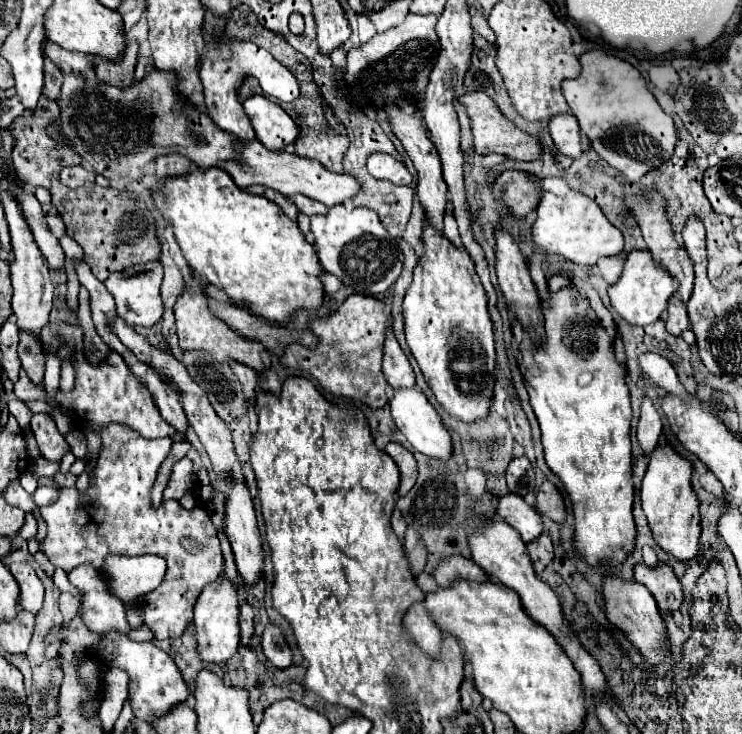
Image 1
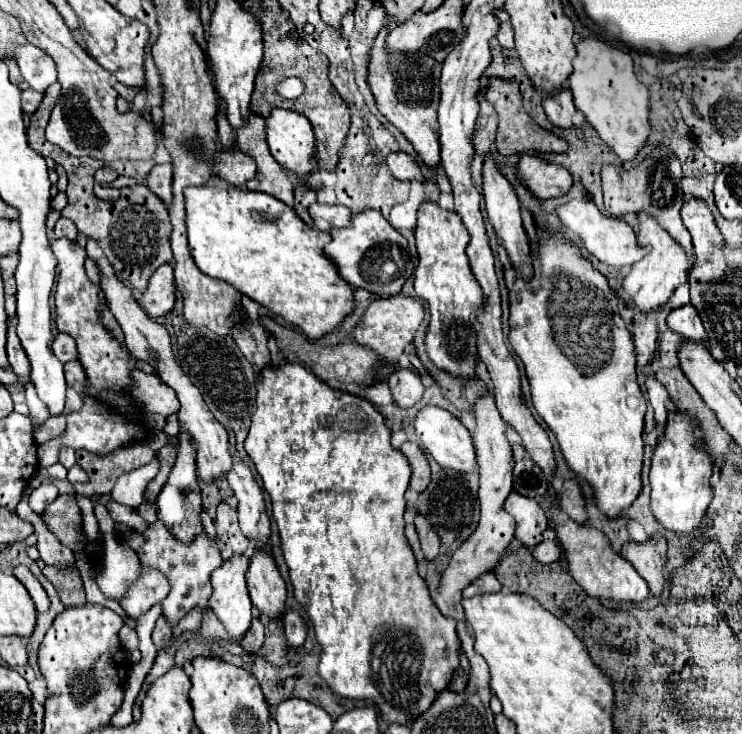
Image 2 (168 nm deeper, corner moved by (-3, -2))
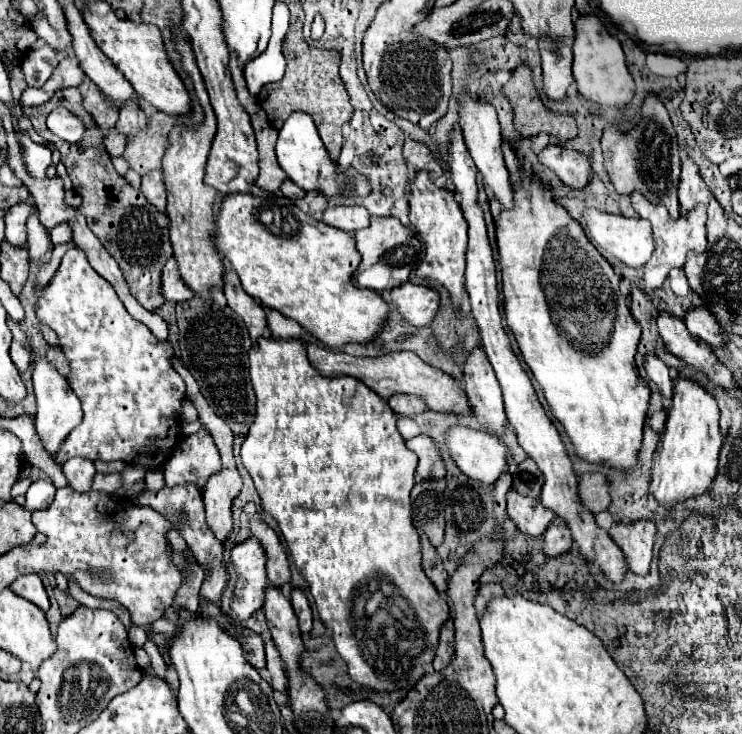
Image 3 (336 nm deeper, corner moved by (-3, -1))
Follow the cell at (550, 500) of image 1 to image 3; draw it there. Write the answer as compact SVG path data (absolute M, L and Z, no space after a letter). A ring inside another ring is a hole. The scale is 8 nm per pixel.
M598 472L578 476L578 496L580 496L580 502L586 510L590 510L594 514L600 510L606 510L610 504L606 478Z

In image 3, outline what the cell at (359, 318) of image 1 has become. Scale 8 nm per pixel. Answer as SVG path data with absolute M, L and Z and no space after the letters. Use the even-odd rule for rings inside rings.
M408 282L390 290L390 296L392 296L392 304L398 308L404 322L414 328L430 326L440 306L438 292Z

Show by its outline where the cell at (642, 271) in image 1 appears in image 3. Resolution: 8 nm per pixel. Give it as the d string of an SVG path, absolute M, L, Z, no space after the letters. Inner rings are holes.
M632 194L632 206L634 210L638 212L640 218L648 220L652 224L652 230L654 230L654 252L652 252L652 258L644 264L644 288L646 290L656 290L664 284L668 272L672 268L684 268L686 264L686 256L688 252L696 252L696 254L702 254L706 252L708 248L708 240L706 240L706 228L704 228L704 208L696 208L692 210L686 218L680 218L680 220L670 220L668 216L668 210L664 206L654 206L650 204L644 196L640 194Z

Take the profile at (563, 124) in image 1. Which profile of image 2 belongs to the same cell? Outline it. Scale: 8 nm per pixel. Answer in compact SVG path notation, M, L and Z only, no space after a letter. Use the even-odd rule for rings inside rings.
M560 89L560 93L556 93L556 97L544 99L542 101L542 107L544 107L548 119L554 125L558 125L562 129L572 127L572 113L576 111L576 107L574 107L570 89Z

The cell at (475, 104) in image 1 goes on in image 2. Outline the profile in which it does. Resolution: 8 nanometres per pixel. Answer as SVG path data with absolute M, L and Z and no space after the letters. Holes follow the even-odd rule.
M490 79L490 87L486 89L486 99L496 107L498 111L498 133L496 133L496 145L498 151L502 155L514 155L514 153L522 153L522 151L534 151L534 153L564 153L568 149L568 141L542 129L524 109L522 105L522 95L518 89L516 81L508 81L508 79Z

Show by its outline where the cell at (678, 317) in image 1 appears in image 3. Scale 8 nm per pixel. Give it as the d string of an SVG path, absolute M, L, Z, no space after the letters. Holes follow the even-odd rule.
M698 306L698 308L688 310L688 314L684 316L684 324L694 338L700 338L708 346L718 348L724 344L720 336L720 328L716 328L716 322L712 320L712 314L706 308Z

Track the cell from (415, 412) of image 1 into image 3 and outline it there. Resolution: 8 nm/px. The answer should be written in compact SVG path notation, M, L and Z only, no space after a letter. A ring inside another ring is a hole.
M450 426L444 432L444 444L456 466L482 484L494 484L510 456L500 440L466 426Z

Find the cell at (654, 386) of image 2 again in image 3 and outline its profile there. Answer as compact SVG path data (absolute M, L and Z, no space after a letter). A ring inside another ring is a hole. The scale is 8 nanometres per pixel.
M654 354L646 356L644 370L648 372L650 380L658 386L664 398L672 396L672 408L668 410L666 426L664 432L660 434L660 442L654 452L650 494L658 500L660 506L664 506L666 510L674 510L678 504L684 504L686 500L704 494L718 472L718 452L722 446L722 436L718 426L720 410L716 400L686 376L680 374L678 380L672 384L668 366L662 360L658 360Z

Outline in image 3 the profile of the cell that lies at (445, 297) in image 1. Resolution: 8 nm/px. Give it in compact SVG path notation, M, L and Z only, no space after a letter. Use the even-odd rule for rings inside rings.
M426 172L416 174L408 202L410 202L410 224L416 228L416 232L426 244L426 256L416 270L416 276L430 278L442 284L448 290L450 300L456 308L462 304L462 296L464 296L464 284L466 284L464 254L466 254L466 236L468 236L468 224L460 212L460 204L456 202L452 192L432 184Z

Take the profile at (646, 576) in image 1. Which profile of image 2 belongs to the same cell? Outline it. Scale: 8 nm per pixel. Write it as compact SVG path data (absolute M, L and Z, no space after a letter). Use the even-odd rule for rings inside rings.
M654 533L646 543L628 541L622 545L620 555L632 563L640 577L648 583L652 595L660 595L664 587L664 563L666 563L666 539Z

